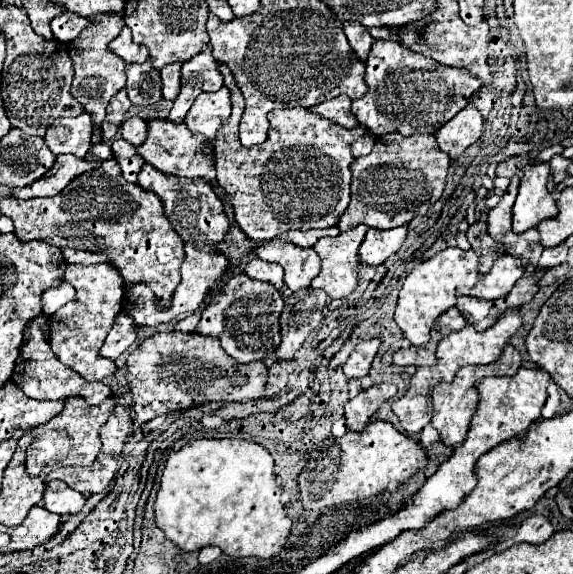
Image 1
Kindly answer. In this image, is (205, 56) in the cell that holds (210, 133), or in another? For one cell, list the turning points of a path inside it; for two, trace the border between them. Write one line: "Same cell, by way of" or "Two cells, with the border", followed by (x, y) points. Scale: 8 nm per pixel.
Two cells, with the border (184, 121), (198, 95), (205, 92), (219, 91), (223, 86)

